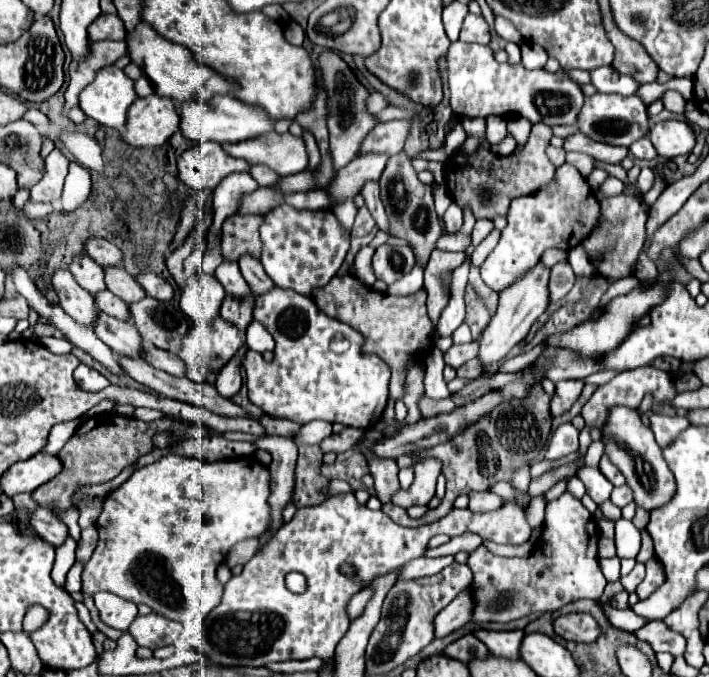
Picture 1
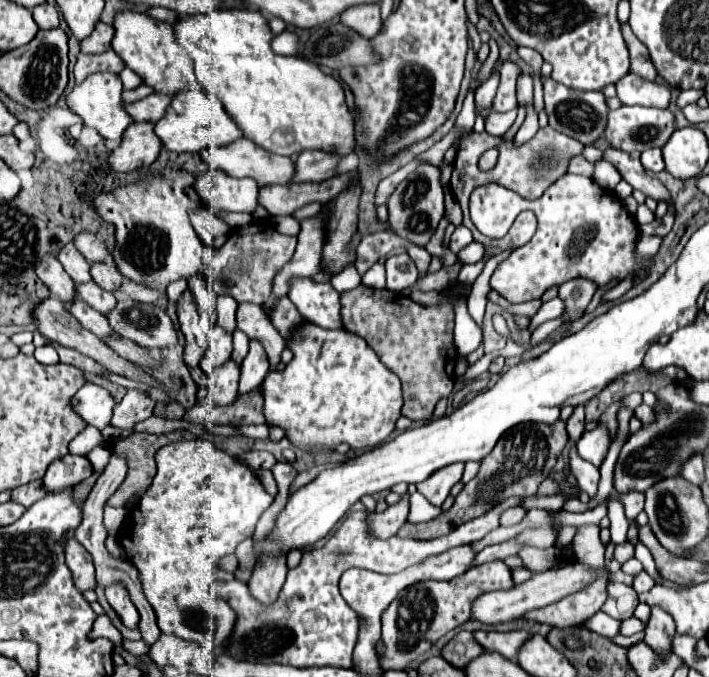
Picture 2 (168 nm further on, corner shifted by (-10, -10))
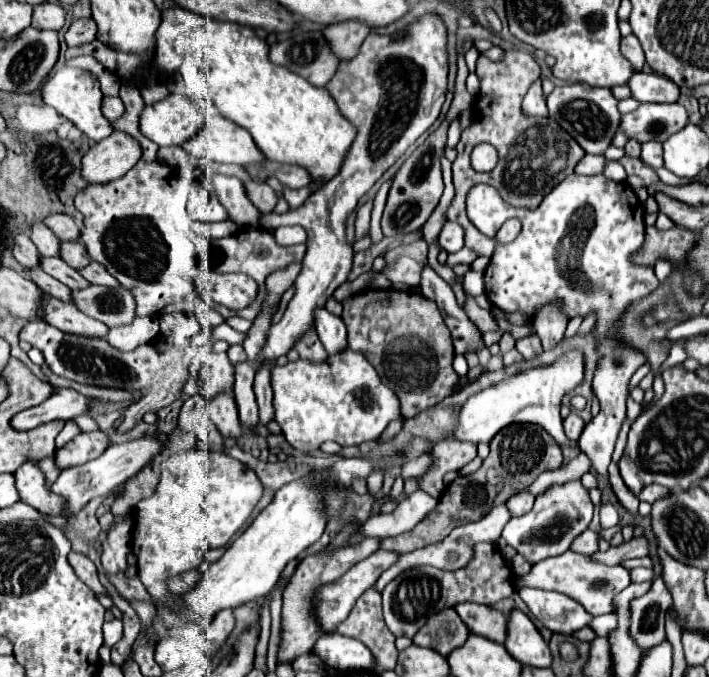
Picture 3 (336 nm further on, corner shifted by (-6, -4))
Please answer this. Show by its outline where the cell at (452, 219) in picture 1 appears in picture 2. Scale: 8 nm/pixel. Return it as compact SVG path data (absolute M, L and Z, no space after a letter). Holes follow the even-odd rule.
M456 226L456 230L454 230L454 234L452 234L452 240L450 240L450 250L454 252L454 254L458 254L462 248L466 248L468 244L472 242L472 234L470 234L470 230L466 228L466 226Z

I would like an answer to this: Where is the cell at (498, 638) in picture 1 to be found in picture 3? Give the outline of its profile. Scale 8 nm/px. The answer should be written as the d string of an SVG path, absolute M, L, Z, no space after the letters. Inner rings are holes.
M470 602L458 604L456 612L472 634L504 644L508 636L508 616L506 614L490 606L480 606L480 604L470 604Z

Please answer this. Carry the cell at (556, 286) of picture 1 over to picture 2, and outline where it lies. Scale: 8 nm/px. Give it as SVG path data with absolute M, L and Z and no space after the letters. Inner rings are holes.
M554 298L554 300L550 300L550 302L544 302L544 304L540 306L538 314L534 314L534 318L532 318L530 326L528 326L530 334L532 334L532 332L542 324L542 322L552 320L552 318L558 318L558 316L562 314L562 310L564 310L564 304L562 304L560 298Z

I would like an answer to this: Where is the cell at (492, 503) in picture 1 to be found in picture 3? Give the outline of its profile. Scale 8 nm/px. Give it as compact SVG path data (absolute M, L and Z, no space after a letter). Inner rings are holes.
M518 492L506 502L506 508L510 510L512 516L522 516L522 514L530 512L532 504L534 504L534 496L530 496L528 492Z

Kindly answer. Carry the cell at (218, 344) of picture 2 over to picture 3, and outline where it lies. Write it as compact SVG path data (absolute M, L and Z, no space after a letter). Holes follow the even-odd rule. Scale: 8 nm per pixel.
M216 352L212 354L210 362L202 364L200 374L198 374L198 386L200 386L200 396L204 400L212 400L222 390L232 390L234 384L234 370L228 360L226 352Z

